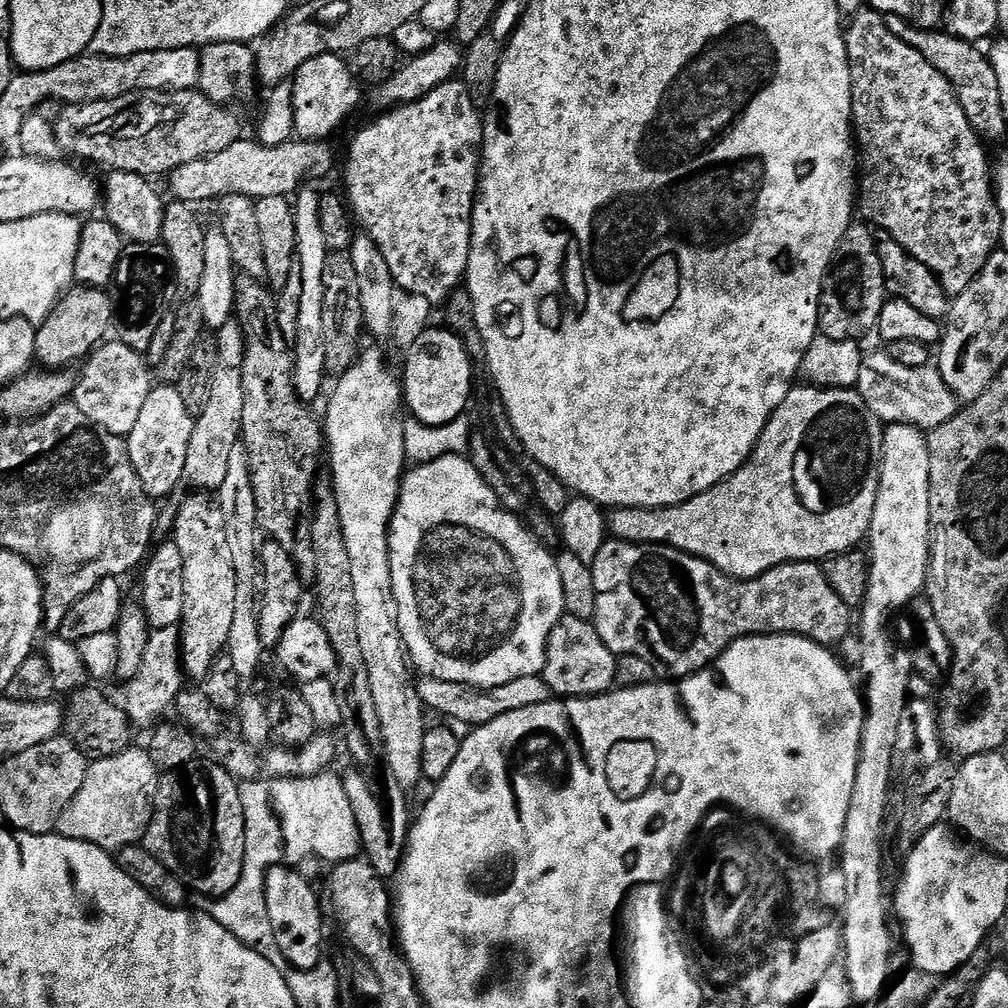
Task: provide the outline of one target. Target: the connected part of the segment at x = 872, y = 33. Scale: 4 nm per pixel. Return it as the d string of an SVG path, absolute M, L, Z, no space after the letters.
M862 19L846 28L848 65L852 68L852 123L859 148L859 215L861 212L865 221L885 228L891 239L931 270L948 297L961 296L1000 244L1002 218L996 204L993 165L988 165L985 145L970 126L951 82L918 50L888 31L883 19Z

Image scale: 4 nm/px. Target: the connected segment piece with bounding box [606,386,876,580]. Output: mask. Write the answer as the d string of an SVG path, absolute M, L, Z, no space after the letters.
M793 386L788 391L784 401L769 418L752 455L734 475L727 476L721 484L715 484L710 490L669 508L617 508L607 517L607 531L615 539L628 540L631 544L666 544L670 548L678 549L679 552L689 552L691 556L710 562L718 570L738 580L752 580L774 566L791 564L793 560L820 562L827 557L855 549L859 545L856 543L867 537L868 528L872 524L872 515L876 509L876 503L872 500L872 480L868 478L868 428L864 428L864 424L868 424L868 403L859 391L850 388L803 387Z

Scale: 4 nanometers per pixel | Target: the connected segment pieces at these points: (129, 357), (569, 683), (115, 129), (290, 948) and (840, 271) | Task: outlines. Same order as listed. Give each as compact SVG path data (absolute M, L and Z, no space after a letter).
M122 340L109 342L97 347L85 361L86 368L74 386L74 403L93 425L127 437L151 392L152 372L150 376L145 357L132 349L135 347Z
M565 614L556 623L548 639L548 653L542 677L556 698L603 696L604 693L613 691L617 659L616 653L606 646L606 642L602 642L595 623Z
M200 90L132 92L109 100L69 104L60 110L54 127L61 153L69 152L77 161L93 160L105 170L147 178L167 177L178 166L222 154L242 139L233 109L215 104Z
M272 866L267 869L262 893L265 909L269 914L270 936L274 948L282 950L285 961L298 971L309 971L318 966L324 952L324 916L320 913L322 900L316 897L314 889L304 876L299 876L292 866Z
M862 250L862 256L859 258L837 255L828 270L824 291L820 294L819 335L831 340L859 341L860 336L866 335L871 328L873 331L879 325L885 299L884 271L879 258L866 256L866 250Z

